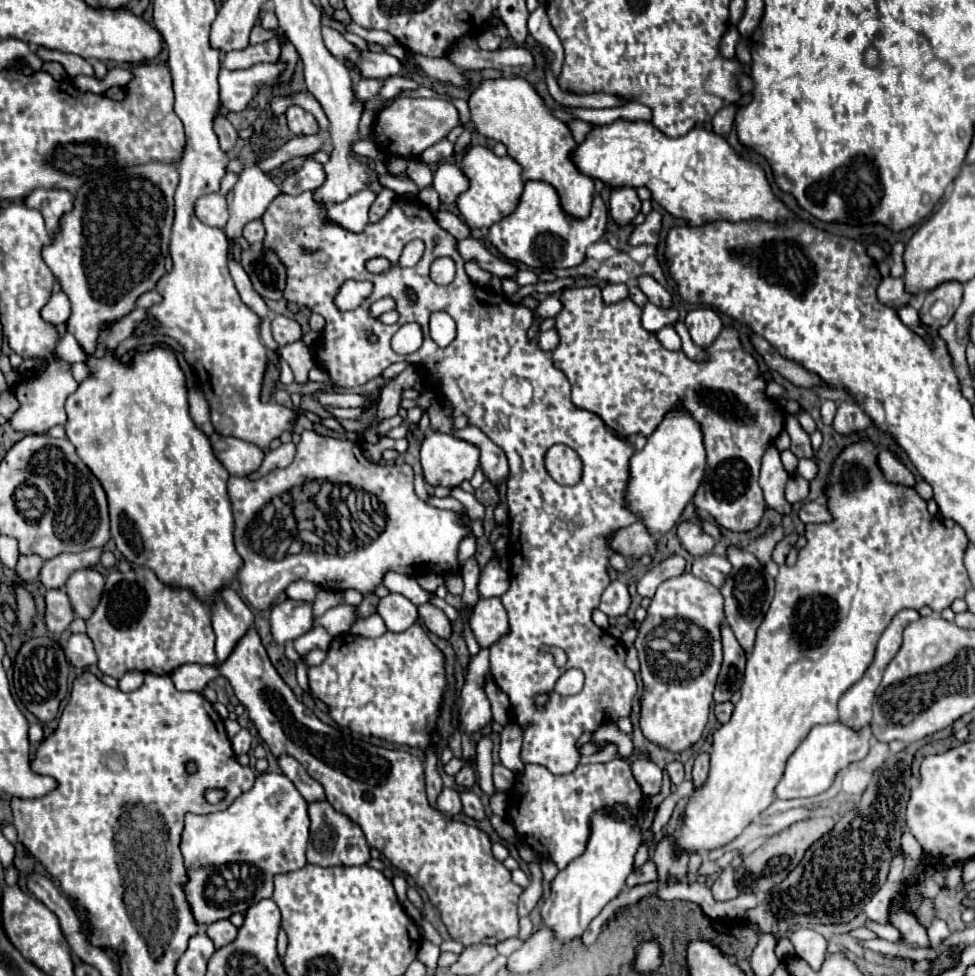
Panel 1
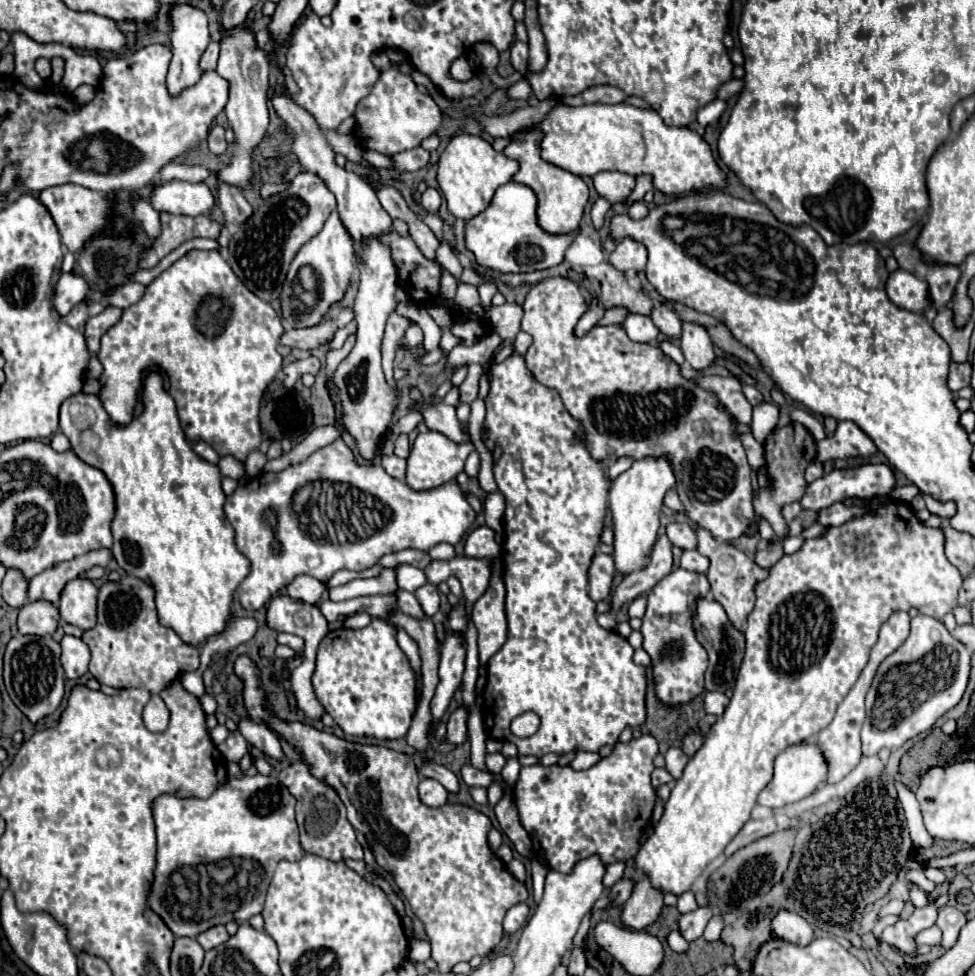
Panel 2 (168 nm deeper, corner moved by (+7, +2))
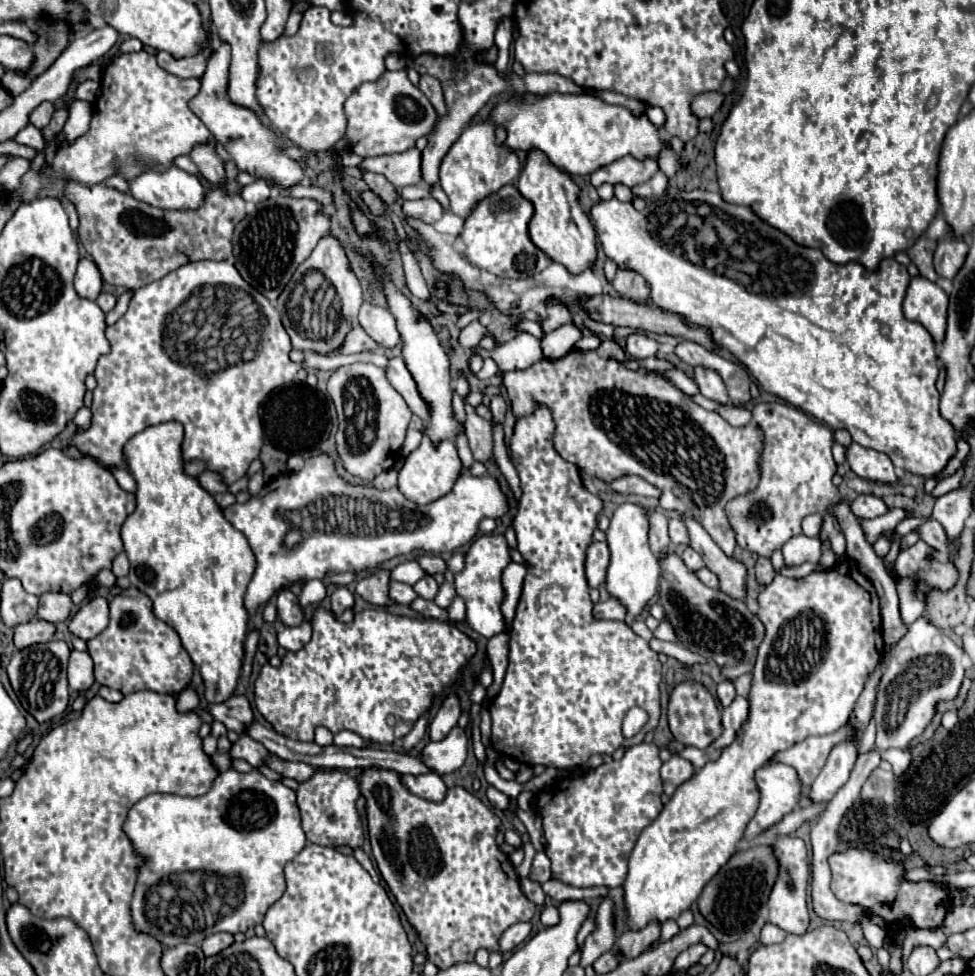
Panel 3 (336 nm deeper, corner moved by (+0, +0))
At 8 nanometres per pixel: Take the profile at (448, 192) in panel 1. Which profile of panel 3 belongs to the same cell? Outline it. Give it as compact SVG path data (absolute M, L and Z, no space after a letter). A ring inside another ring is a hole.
M425 197L425 199L419 199L419 201L405 201L403 213L407 217L415 217L415 219L421 219L425 223L435 223L435 221L441 219L443 209L433 197Z

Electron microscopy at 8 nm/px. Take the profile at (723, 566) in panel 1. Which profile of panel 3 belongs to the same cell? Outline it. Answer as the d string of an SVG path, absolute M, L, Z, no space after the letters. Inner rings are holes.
M687 547L685 551L683 551L683 561L685 561L685 565L691 569L691 571L699 571L699 569L703 569L705 567L705 563L703 563L703 559L701 559L701 555L695 551L695 549L691 549L691 547Z

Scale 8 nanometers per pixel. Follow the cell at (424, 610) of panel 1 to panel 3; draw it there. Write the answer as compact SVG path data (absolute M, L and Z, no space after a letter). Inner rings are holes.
M389 581L389 597L395 601L395 603L401 603L401 605L409 605L417 593L405 585L405 583L399 583L399 581Z

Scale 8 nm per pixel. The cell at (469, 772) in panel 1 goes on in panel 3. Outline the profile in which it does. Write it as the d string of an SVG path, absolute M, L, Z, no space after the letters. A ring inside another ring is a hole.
M489 785L489 789L487 789L487 799L489 799L489 803L491 803L495 809L501 809L501 811L507 811L507 809L509 809L509 797L503 795L501 791L497 791L497 789L491 787L491 785Z

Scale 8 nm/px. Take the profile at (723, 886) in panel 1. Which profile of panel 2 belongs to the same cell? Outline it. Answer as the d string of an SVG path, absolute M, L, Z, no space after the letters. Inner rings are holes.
M702 905L698 909L694 909L692 913L686 913L680 917L680 933L686 941L694 941L698 937L702 937L710 917L712 917L714 907L712 905Z

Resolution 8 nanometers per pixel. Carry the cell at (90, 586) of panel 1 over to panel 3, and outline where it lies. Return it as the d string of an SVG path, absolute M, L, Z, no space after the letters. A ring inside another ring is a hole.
M91 597L89 603L73 615L69 623L69 631L79 639L89 641L95 635L99 635L107 627L107 623L109 623L107 601L103 597Z

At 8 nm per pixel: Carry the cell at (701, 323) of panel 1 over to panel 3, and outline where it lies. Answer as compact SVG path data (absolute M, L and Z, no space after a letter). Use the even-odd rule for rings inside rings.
M695 367L695 383L699 385L701 395L705 395L707 399L717 401L721 405L729 405L727 389L725 389L721 377L715 371L703 369L703 367Z

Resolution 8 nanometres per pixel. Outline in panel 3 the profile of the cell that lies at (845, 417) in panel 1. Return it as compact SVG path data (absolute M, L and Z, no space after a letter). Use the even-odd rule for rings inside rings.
M851 443L851 447L847 449L847 463L853 469L853 473L863 479L879 483L897 481L897 473L891 459L881 451L871 451L857 443Z

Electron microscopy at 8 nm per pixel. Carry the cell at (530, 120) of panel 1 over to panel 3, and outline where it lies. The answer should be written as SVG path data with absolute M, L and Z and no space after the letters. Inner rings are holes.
M531 151L519 179L519 191L533 203L529 237L535 247L539 247L553 263L561 263L573 275L593 269L597 259L597 237L589 217L577 203L579 187L563 171L551 165L541 151Z

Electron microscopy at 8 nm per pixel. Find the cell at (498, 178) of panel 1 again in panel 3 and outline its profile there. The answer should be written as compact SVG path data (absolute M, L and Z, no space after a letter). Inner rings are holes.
M487 121L469 125L461 137L451 145L449 153L443 157L439 167L439 181L443 191L451 201L451 211L463 219L471 215L473 207L487 195L499 191L501 187L515 183L521 173L519 157L505 145L495 145L495 127Z

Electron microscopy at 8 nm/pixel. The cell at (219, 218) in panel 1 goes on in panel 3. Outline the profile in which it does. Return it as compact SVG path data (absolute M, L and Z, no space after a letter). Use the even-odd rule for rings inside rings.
M175 165L161 171L145 171L129 181L129 193L153 207L195 209L203 203L205 191L195 175L187 175Z

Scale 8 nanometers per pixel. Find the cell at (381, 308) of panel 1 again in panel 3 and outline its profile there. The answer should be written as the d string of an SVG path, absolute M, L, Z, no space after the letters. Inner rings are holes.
M355 327L349 335L345 345L341 347L341 353L361 353L361 351L371 351L377 349L379 345L363 331L363 327Z

